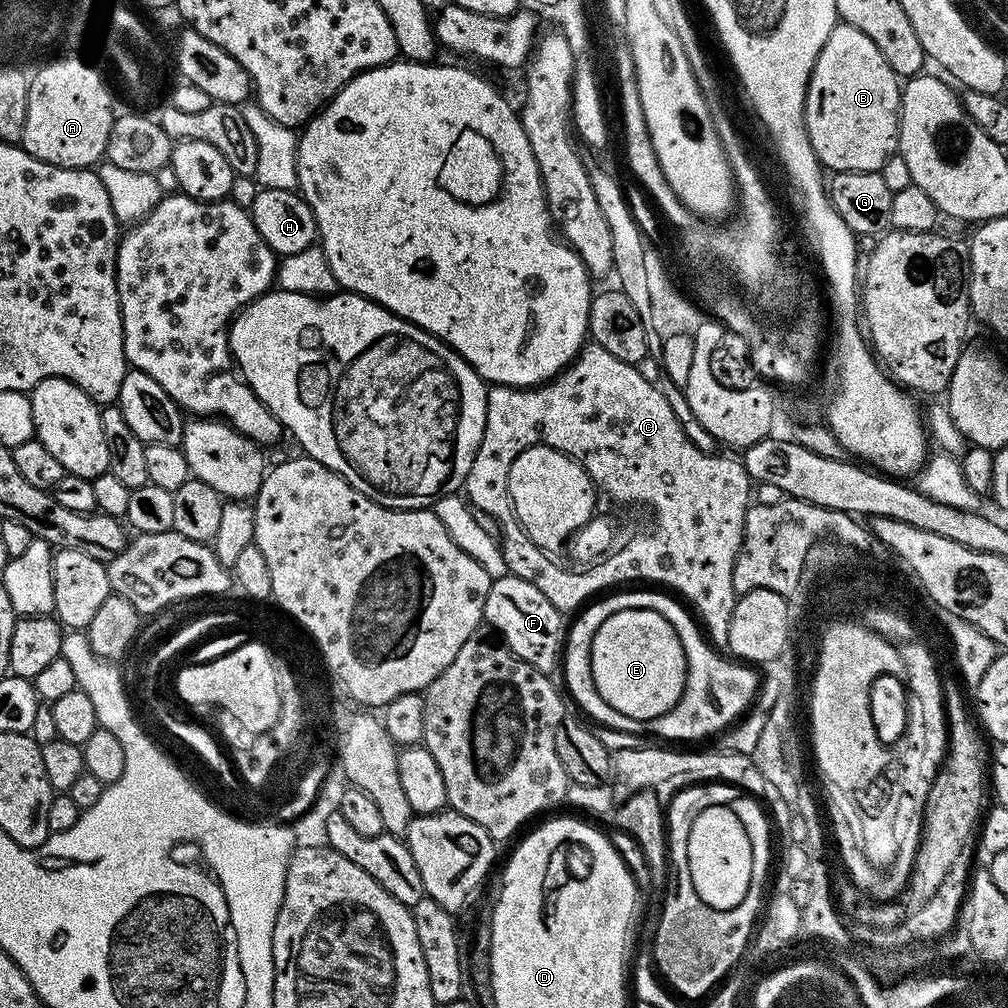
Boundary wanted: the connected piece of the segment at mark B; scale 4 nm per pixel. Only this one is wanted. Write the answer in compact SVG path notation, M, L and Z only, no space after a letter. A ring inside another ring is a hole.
M843 22L837 23L814 62L804 103L806 130L821 165L832 172L879 172L898 148L901 91L901 81L886 58L878 54L878 46L874 46L862 30L854 30L854 26Z

